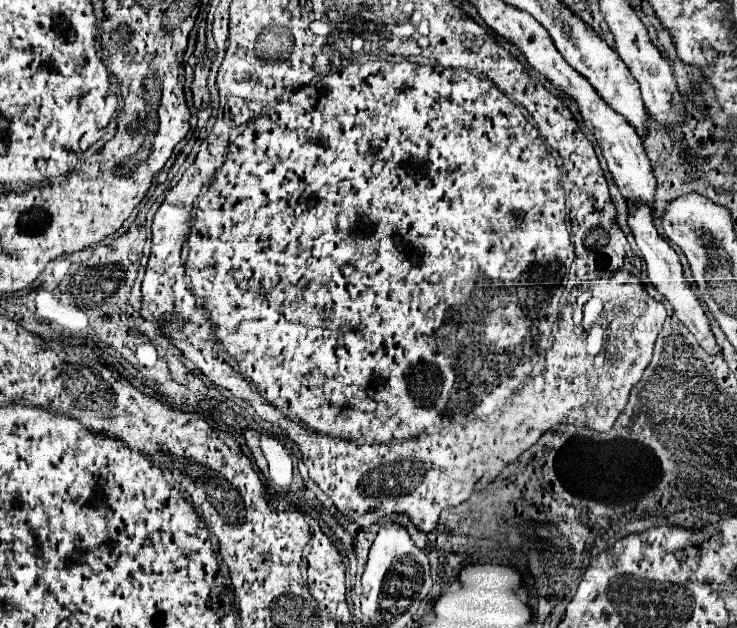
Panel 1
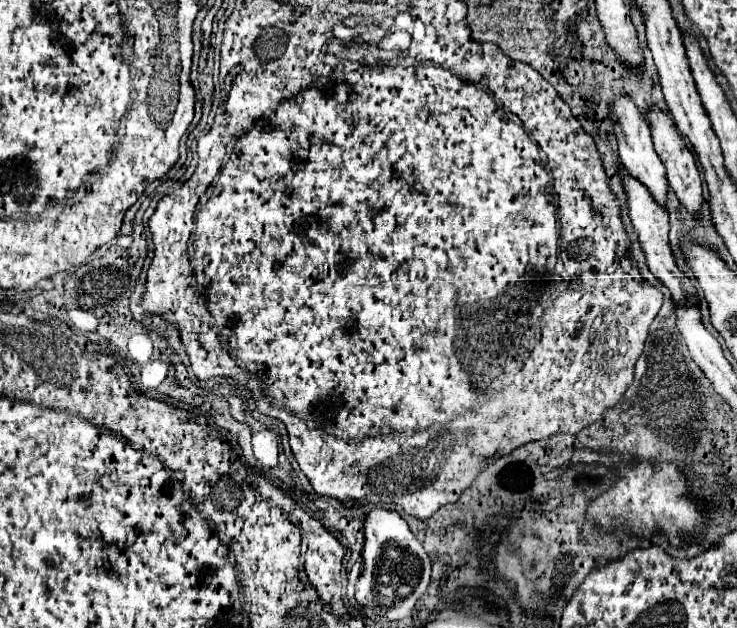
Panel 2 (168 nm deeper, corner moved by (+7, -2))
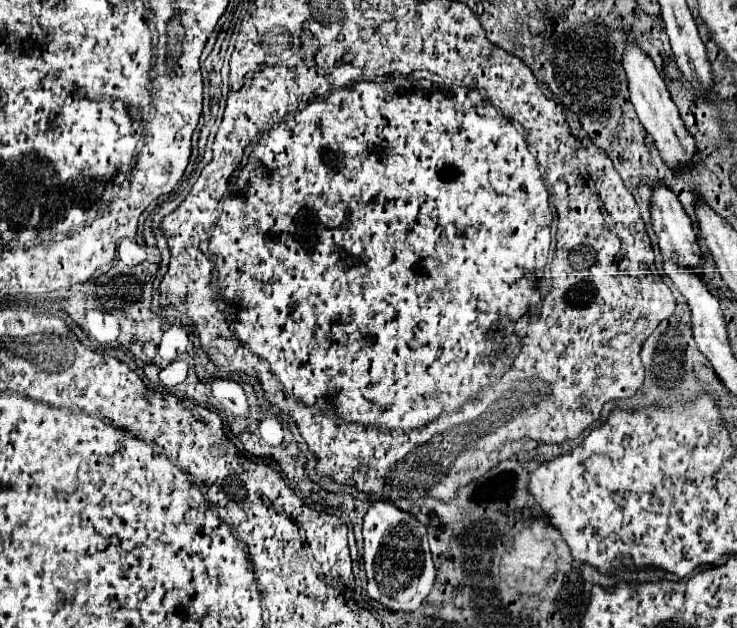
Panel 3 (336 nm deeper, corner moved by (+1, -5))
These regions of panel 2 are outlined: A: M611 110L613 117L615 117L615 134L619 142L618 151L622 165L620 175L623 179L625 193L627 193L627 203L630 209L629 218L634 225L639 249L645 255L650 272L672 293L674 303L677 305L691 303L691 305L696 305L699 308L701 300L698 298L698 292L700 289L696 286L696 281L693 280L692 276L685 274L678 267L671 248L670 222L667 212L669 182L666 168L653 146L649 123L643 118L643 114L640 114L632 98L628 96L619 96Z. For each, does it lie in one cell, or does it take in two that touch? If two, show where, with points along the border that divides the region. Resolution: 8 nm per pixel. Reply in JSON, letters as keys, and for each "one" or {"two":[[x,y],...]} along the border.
{"A":{"two":[[622,168],[637,179],[649,194],[666,209]]}}

